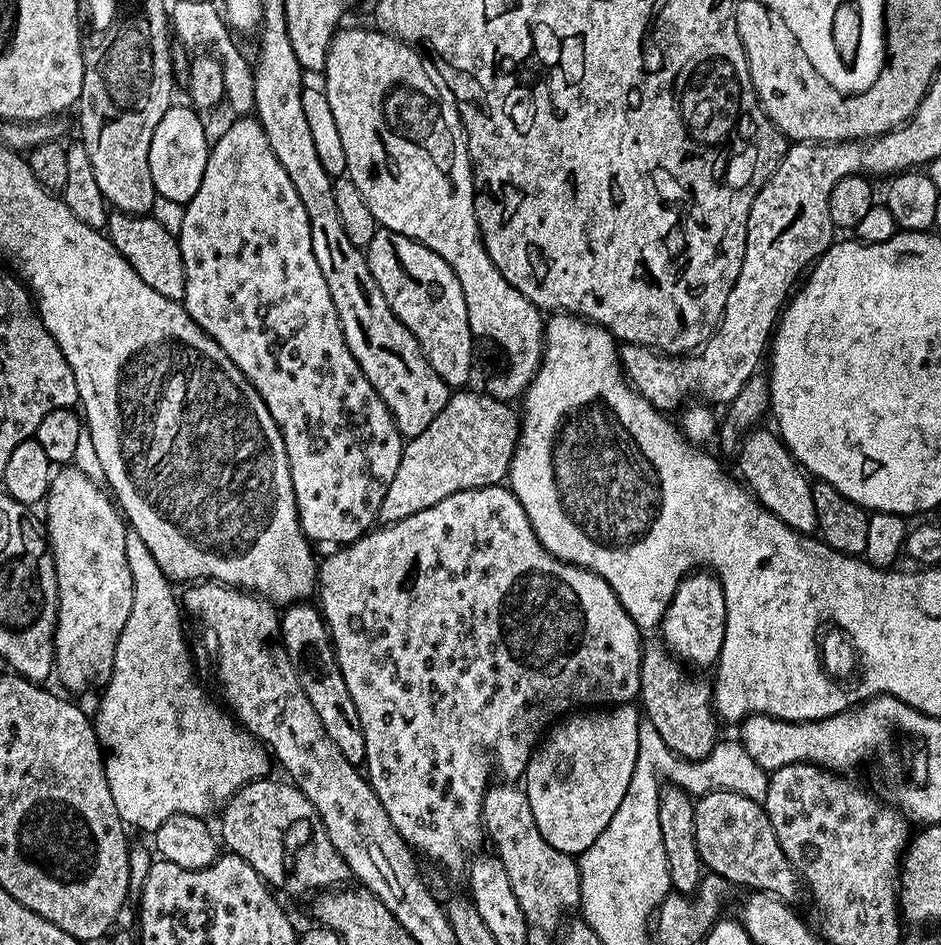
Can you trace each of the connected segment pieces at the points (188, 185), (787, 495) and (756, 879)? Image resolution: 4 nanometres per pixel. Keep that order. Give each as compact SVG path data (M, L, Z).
M173 106L166 110L154 138L150 138L150 178L154 178L157 196L165 196L179 204L189 204L202 186L202 174L206 170L210 136L204 133L204 124L191 107Z
M757 426L745 432L738 449L741 472L739 475L767 512L786 522L786 526L790 526L796 532L815 533L817 526L812 493L813 481L809 473L797 464L791 450L784 445L779 435L771 427L764 427Z
M717 788L715 790L708 790L703 793L701 800L695 801L696 805L696 845L698 846L698 854L700 860L704 864L705 869L709 873L721 876L722 879L727 880L729 885L736 886L741 884L742 887L748 888L744 890L751 890L752 892L769 892L771 896L777 896L779 900L787 900L789 902L795 901L795 896L802 892L802 885L800 876L794 870L794 866L790 866L790 858L786 858L786 854L782 854L782 846L778 846L778 834L774 834L774 826L770 826L770 818L766 814L763 804L754 802L750 798L746 798L742 794L734 794L729 788Z

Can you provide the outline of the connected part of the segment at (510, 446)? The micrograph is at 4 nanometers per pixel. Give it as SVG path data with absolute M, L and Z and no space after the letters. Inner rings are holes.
M456 390L451 393L446 402L446 406L442 406L442 410L438 414L438 418L434 418L434 422L430 422L430 426L426 426L426 430L422 430L422 434L411 437L405 443L402 450L402 458L398 462L398 471L394 473L393 480L390 481L390 486L386 486L386 498L382 498L382 506L378 517L381 525L397 524L402 522L402 518L410 518L410 514L418 514L418 510L426 510L430 506L434 506L438 502L442 502L442 498L450 498L450 494L455 492L465 492L466 490L474 490L475 488L487 488L496 486L501 483L508 475L508 467L512 461L512 455L516 449L516 441L520 439L520 422L521 417L512 409L511 403L495 400L493 396L489 396L487 391L480 392L464 392L468 390Z

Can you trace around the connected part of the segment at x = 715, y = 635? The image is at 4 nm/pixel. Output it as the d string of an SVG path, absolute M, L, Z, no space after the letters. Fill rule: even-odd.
M693 570L688 573L687 576L681 580L680 585L678 586L678 590L674 590L674 598L670 598L670 606L666 610L666 614L664 615L663 620L659 621L658 624L658 632L661 632L664 637L662 637L662 643L665 648L668 649L669 652L672 653L673 656L676 657L677 660L683 662L685 665L693 666L692 664L697 664L700 668L708 668L717 663L721 659L722 653L720 651L725 651L726 648L726 637L728 636L728 611L726 610L726 594L722 590L722 586L720 585L720 579L715 576L711 571L708 570Z

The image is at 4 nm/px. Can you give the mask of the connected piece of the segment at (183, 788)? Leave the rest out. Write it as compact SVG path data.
M133 532L127 536L126 562L130 566L130 574L134 578L134 606L130 606L130 618L126 618L126 626L122 626L122 634L118 638L118 646L112 663L112 678L103 689L104 697L100 700L100 709L97 710L96 716L94 712L94 727L104 753L104 773L106 782L110 786L110 798L114 798L114 810L117 817L125 825L133 824L134 827L141 828L148 834L155 834L158 826L162 826L162 822L166 822L166 818L170 818L174 814L190 814L201 818L211 817L211 812L215 813L217 810L223 809L224 803L242 786L246 786L251 780L267 777L271 773L268 771L274 768L274 760L269 749L261 744L251 732L244 731L243 727L219 703L216 705L204 693L203 686L196 681L196 668L192 665L192 656L188 653L187 642L184 641L184 628L180 625L182 608L178 603L177 593L176 596L172 593L173 581L168 579L162 566L158 566L158 562L154 562L154 554L150 554L150 550L147 549L142 538L138 538Z

